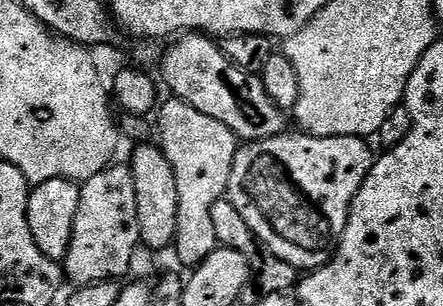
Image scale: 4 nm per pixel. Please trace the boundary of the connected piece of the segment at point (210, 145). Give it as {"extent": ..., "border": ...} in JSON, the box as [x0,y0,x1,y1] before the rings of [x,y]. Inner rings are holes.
{"extent":[154,97,238,269],"border":[[[168,97],[165,103],[163,100],[159,104],[154,115],[154,131],[160,150],[166,161],[170,161],[170,169],[174,169],[174,181],[178,181],[178,225],[174,252],[188,269],[195,269],[217,249],[210,213],[217,201],[227,196],[238,140],[233,131],[222,125],[222,121],[214,121],[214,117],[198,113],[194,105],[175,97]]]}

